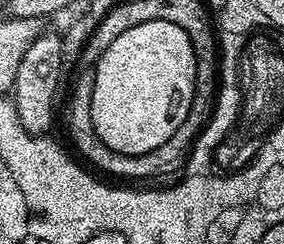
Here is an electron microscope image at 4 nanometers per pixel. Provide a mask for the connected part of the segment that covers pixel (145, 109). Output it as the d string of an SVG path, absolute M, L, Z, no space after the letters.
M151 20L133 26L131 30L126 30L126 34L118 34L118 38L106 46L96 61L92 77L93 128L98 132L98 137L118 154L141 156L150 150L158 150L158 146L162 146L162 142L166 142L178 126L182 126L195 94L196 55L182 26Z

